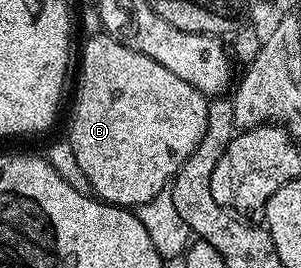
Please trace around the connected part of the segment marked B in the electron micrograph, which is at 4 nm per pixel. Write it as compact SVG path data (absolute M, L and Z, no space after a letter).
M97 32L94 38L89 38L85 42L85 47L81 50L81 79L77 82L77 103L73 106L73 123L69 126L67 139L74 149L75 158L79 162L79 168L87 178L90 191L102 202L109 203L110 206L123 206L126 208L136 208L147 204L155 196L159 196L161 190L166 189L172 183L174 176L179 172L179 168L195 152L199 140L203 140L203 132L207 128L207 116L209 115L210 99L198 92L187 80L179 80L175 72L163 68L163 64L155 64L151 56L143 56L143 52L127 48L119 44L111 35L104 32Z

